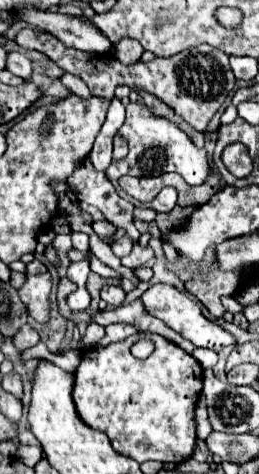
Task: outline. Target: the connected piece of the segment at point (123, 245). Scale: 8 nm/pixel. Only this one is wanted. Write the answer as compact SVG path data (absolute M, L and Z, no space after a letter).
M125 235L125 237L117 239L117 241L111 245L111 249L113 249L113 253L115 253L117 257L125 257L125 255L129 255L129 253L131 253L133 243L135 243L135 241L133 241L129 235Z

